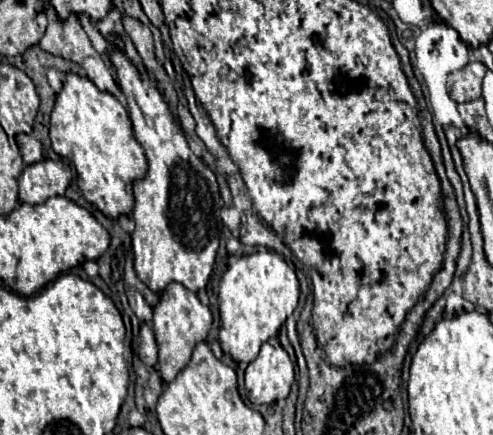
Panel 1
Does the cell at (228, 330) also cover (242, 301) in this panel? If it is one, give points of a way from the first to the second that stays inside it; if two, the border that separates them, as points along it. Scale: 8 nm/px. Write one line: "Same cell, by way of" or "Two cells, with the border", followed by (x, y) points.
Same cell, by way of (233, 329), (251, 330)

